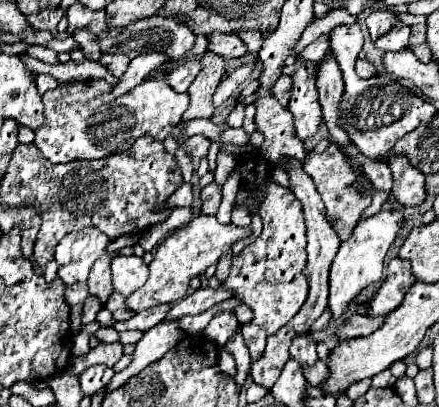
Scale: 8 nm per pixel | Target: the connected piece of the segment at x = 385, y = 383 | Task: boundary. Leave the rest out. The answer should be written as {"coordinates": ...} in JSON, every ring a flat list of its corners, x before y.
{"coordinates":[[389,369,375,375,371,378,372,386,376,388,392,387,396,382,396,378,391,374]]}

